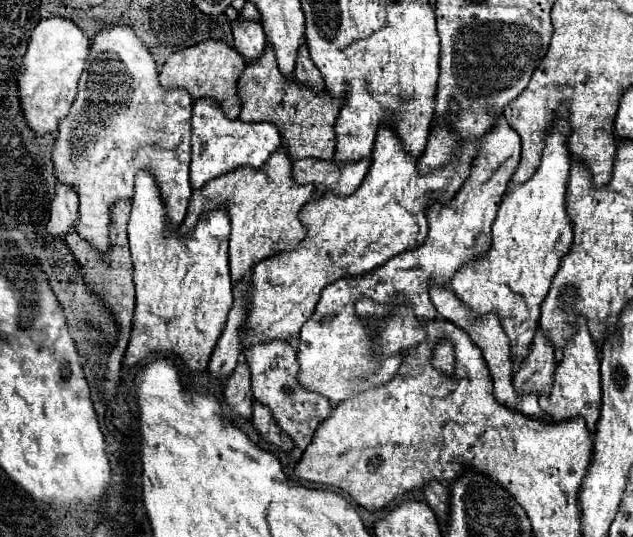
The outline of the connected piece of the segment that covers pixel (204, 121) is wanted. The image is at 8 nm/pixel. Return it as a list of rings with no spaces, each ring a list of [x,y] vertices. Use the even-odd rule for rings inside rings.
[[[200,99],[192,111],[192,163],[190,183],[194,189],[204,187],[210,179],[216,179],[238,167],[254,167],[262,171],[274,151],[282,145],[280,133],[272,123],[242,123],[240,119],[226,119],[222,107],[212,99]]]

